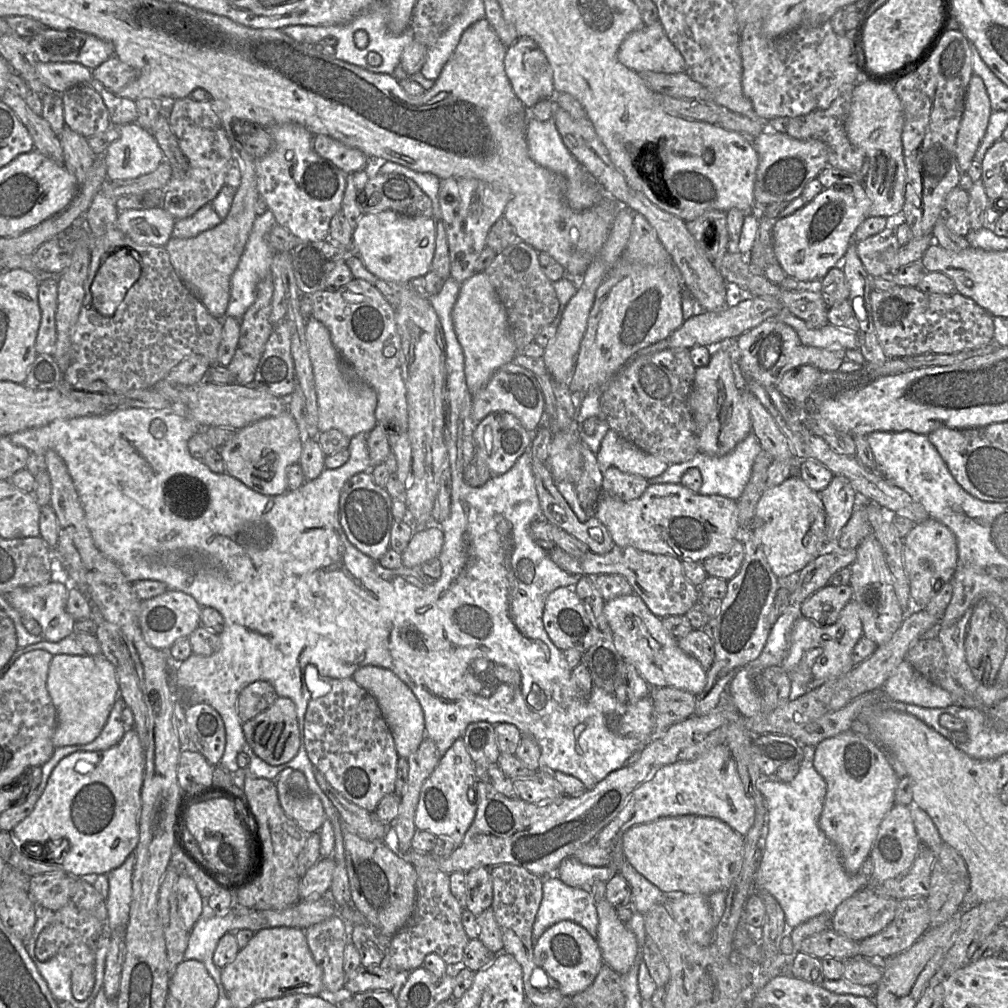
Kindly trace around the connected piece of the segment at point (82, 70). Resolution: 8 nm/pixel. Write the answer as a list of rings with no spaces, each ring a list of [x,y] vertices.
[[[39,62],[37,73],[40,80],[52,91],[64,93],[67,89],[81,83],[89,83],[92,71],[75,62]]]

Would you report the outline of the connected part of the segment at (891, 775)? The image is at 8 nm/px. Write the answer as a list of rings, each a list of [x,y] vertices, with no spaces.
[[[851,730],[817,744],[813,765],[826,782],[819,827],[837,848],[846,872],[857,874],[870,856],[882,820],[895,805],[899,778],[881,746]]]

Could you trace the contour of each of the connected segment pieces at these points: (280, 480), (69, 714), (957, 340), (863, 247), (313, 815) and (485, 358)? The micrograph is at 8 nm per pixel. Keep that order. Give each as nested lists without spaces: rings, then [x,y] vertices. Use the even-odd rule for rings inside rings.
[[[286,410],[237,430],[231,441],[219,451],[229,475],[260,494],[275,496],[288,491],[287,469],[299,463],[302,448],[297,423]]]
[[[102,654],[54,655],[48,670],[47,690],[56,710],[56,726],[52,736],[55,748],[86,745],[94,741],[119,697],[115,668]]]
[[[895,285],[886,291],[873,289],[870,303],[876,335],[887,358],[960,353],[985,346],[994,336],[993,316],[958,292],[925,294],[917,287]]]
[[[895,217],[886,218],[887,225],[881,232],[857,242],[857,254],[871,278],[881,276],[888,272],[893,273],[893,259],[901,247],[897,240],[895,227],[890,225],[890,220]]]
[[[292,768],[284,769],[275,778],[281,807],[307,834],[318,832],[327,819],[323,805],[313,792],[298,792],[289,788],[288,778],[293,771]]]
[[[485,271],[474,273],[461,284],[452,310],[452,320],[464,354],[467,388],[473,396],[487,385],[499,367],[513,362],[517,353],[506,310]]]

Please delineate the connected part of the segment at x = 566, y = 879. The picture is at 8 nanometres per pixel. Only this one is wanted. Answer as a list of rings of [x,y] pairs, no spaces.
[[[574,857],[565,858],[557,870],[557,877],[566,885],[581,887],[589,893],[595,881],[608,882],[615,874],[616,870],[610,866],[593,867]]]

